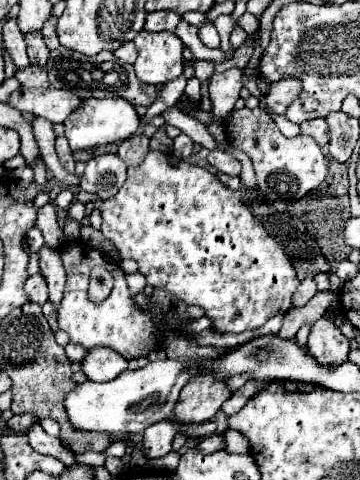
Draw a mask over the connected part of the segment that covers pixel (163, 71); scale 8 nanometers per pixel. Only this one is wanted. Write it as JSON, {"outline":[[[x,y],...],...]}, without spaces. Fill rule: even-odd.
{"outline":[[[142,29],[134,43],[138,47],[134,69],[144,83],[164,85],[184,73],[184,45],[174,33],[150,33]]]}

